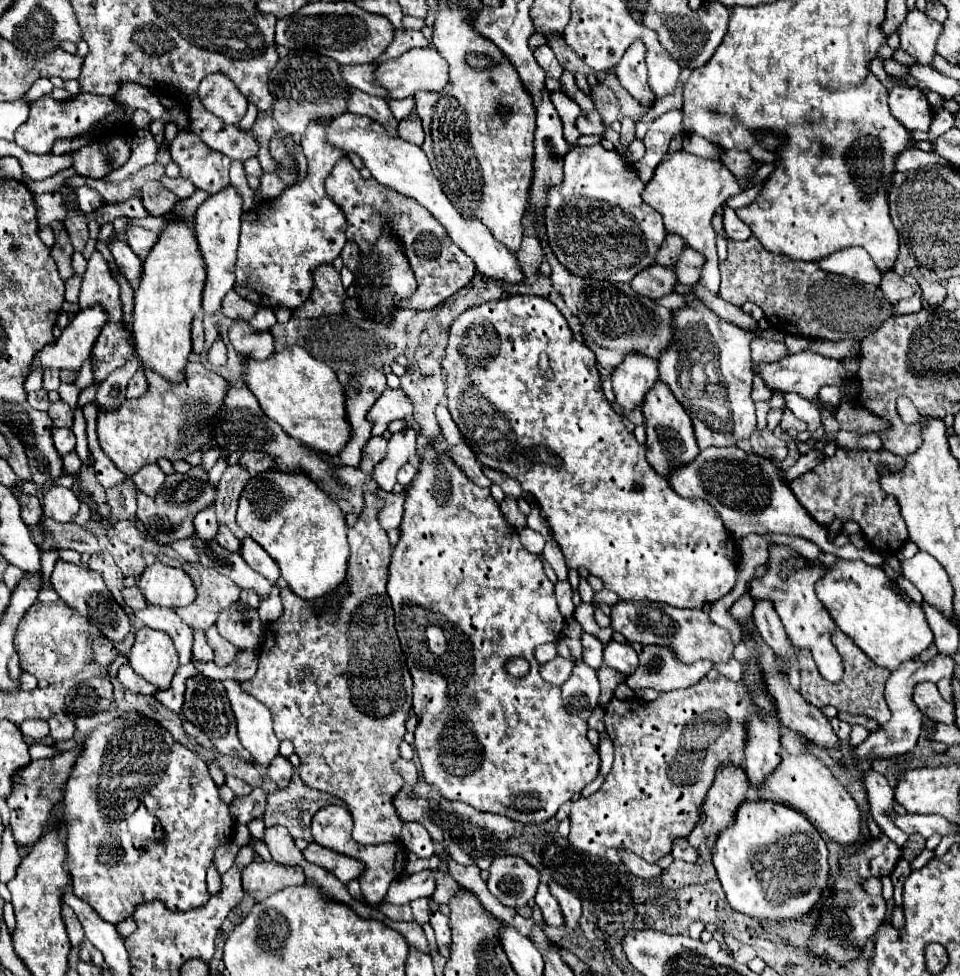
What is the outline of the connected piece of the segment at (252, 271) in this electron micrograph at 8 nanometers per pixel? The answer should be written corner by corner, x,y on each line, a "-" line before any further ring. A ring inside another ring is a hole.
330,121
310,123
300,143
308,159
306,179
300,185
288,187
280,197
266,199
244,213
234,289
248,301
258,297
260,301
252,301
258,307
300,307
312,289
312,269
320,263
332,263
346,245
344,213
324,189
324,179
344,155
340,149
328,145
328,123

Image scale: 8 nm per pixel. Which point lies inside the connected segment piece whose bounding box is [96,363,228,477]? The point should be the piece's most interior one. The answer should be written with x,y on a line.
170,422

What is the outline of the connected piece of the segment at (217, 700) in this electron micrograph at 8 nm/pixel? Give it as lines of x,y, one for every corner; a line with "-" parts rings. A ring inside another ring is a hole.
202,673
190,677
186,681
186,697
184,697
184,707
182,707
182,713
188,721
192,721
196,727
200,727
208,739
214,743
214,747
220,751
220,753
226,753
226,755
232,755
232,757
240,757
240,759
246,759
246,761
252,761
250,753
242,747
242,743
238,741
238,735
236,735
236,721
234,721
234,715
232,715
232,709
230,709
230,703
228,703
228,697
226,697
226,689
220,681
214,681
214,679
208,679
204,677

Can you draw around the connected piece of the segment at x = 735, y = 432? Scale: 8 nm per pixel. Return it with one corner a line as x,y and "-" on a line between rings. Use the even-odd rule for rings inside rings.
692,293
686,295
690,307
674,311
674,341
672,347
658,361
660,381
668,385
694,423
694,433
700,449
708,447
734,447
746,441
756,431
756,411
750,397
752,389
752,359
750,343
754,337
784,342
785,334
774,329
750,332
712,313
-
692,367
702,367
704,379
694,379

